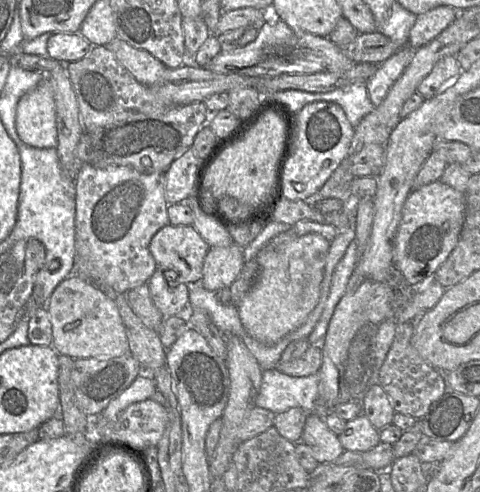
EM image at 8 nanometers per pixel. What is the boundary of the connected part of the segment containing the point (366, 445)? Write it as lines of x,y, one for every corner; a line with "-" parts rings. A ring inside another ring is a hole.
365,415
347,421
343,432
338,435
345,451
365,452
380,443
379,431

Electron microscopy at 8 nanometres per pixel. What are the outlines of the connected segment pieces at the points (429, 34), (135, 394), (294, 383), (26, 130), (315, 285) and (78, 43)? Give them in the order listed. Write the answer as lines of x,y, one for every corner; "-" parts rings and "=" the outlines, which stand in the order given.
438,6
417,15
407,45
414,49
427,45
447,29
456,20
459,13
460,11
450,6
=
138,375
125,390
110,401
96,416
105,419
115,419
128,405
149,399
155,390
156,385
151,375
=
277,369
263,370
255,407
270,410
275,414
294,407
315,412
319,381
319,373
294,377
=
47,76
19,100
15,125
25,144
35,148
57,147
55,100
=
309,233
280,245
267,243
257,253
258,279
238,306
241,323
253,338
263,344
275,344
306,321
319,302
329,248
326,238
=
53,32
47,42
47,54
61,63
71,63
86,57
93,46
80,33

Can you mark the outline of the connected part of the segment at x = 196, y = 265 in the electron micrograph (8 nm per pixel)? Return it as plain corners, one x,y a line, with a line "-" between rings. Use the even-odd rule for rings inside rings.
168,223
149,244
157,267
175,271
185,284
202,279
203,263
209,249
193,225
173,226

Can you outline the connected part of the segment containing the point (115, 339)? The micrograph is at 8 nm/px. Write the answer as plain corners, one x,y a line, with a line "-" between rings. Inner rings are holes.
71,274
53,291
47,302
53,349
72,358
108,359
130,352
125,328
115,302
104,292

